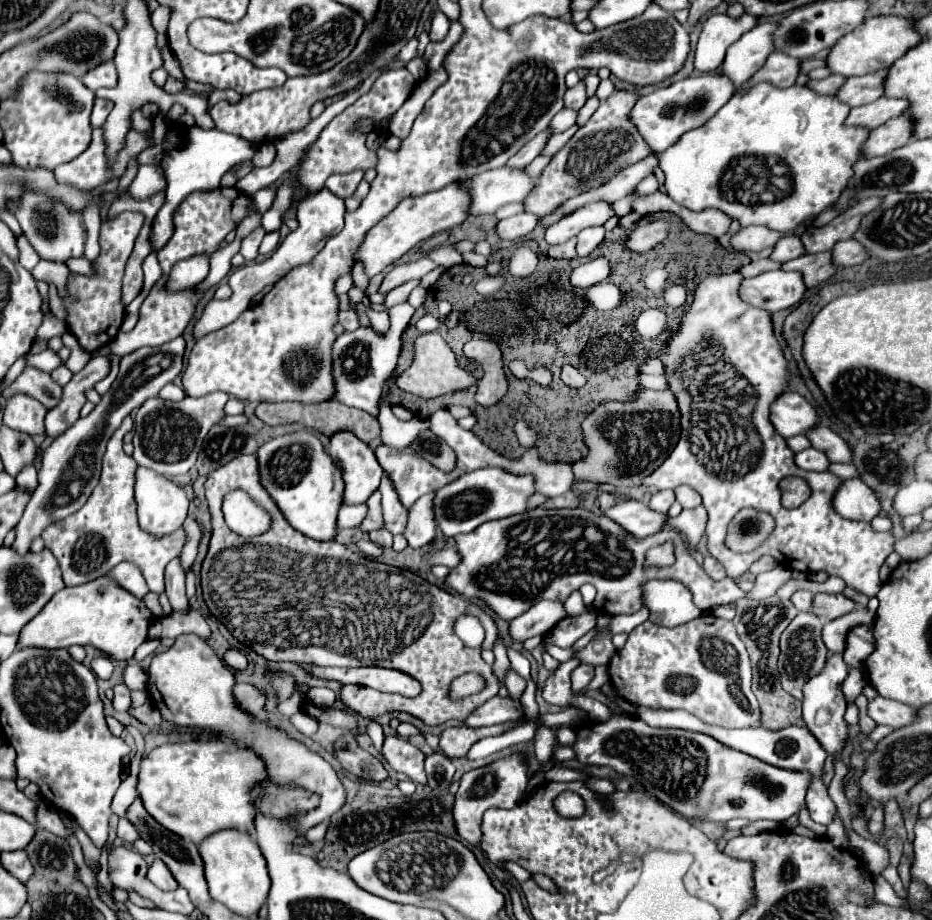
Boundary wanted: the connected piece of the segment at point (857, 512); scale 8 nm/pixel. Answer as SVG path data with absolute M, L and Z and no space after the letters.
M859 478L841 480L837 494L833 496L833 508L847 520L869 522L881 510L877 496Z

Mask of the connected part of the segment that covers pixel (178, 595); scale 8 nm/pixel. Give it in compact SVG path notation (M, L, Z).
M173 558L167 564L165 570L165 592L171 602L171 608L177 610L189 610L189 600L185 596L185 574L179 566L179 558Z

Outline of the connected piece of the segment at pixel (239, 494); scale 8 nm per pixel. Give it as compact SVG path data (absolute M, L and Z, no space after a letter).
M234 490L225 496L222 512L227 526L237 534L255 536L269 528L269 514L243 490Z

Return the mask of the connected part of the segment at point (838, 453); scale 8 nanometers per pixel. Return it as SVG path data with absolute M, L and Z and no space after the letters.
M823 424L813 426L813 430L807 430L805 436L809 438L811 446L825 452L825 456L831 462L851 462L851 450L845 444L845 440L841 436L837 436L833 430L829 430Z

